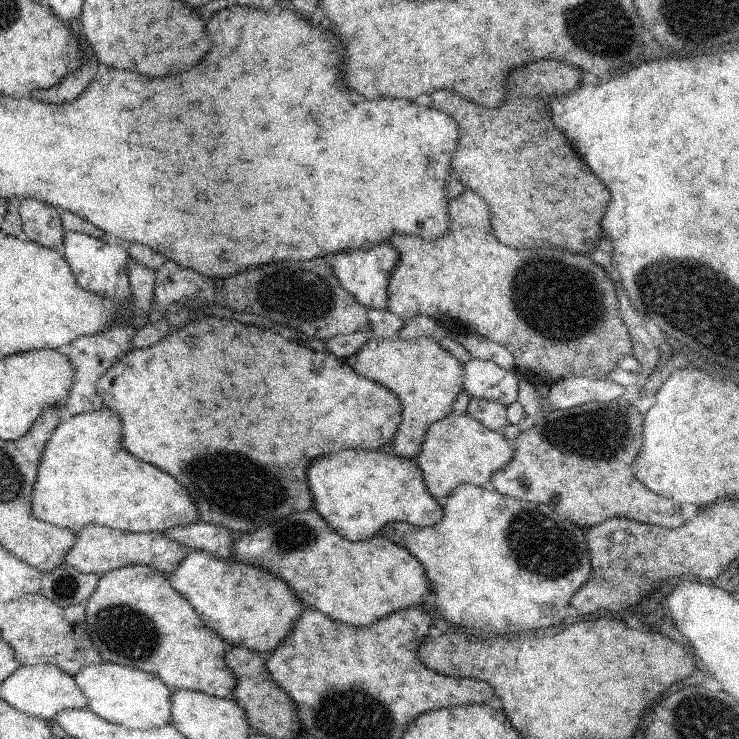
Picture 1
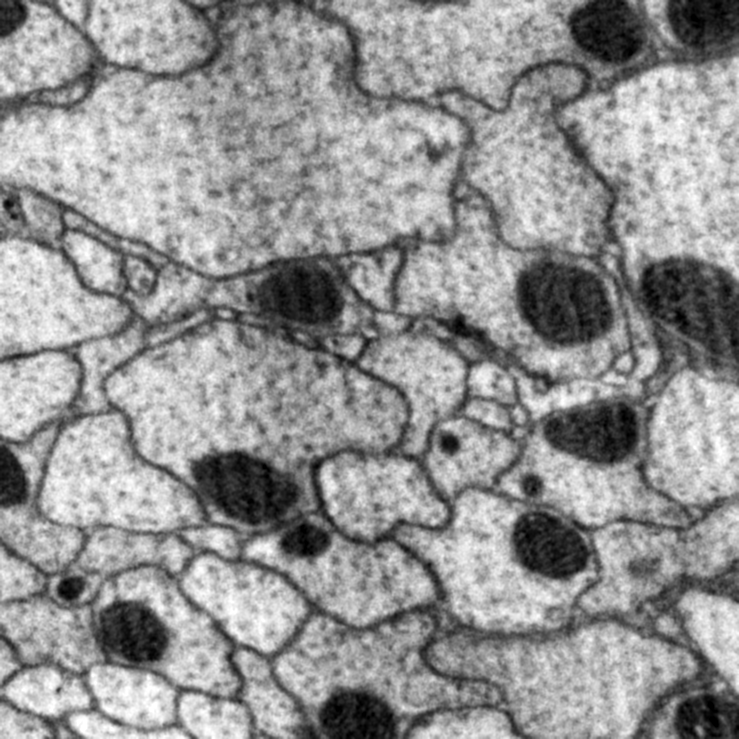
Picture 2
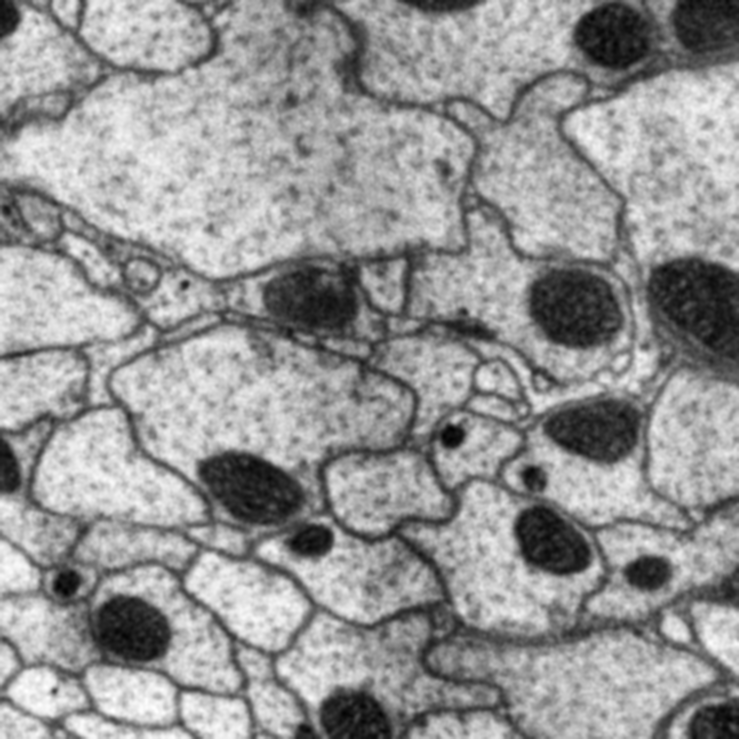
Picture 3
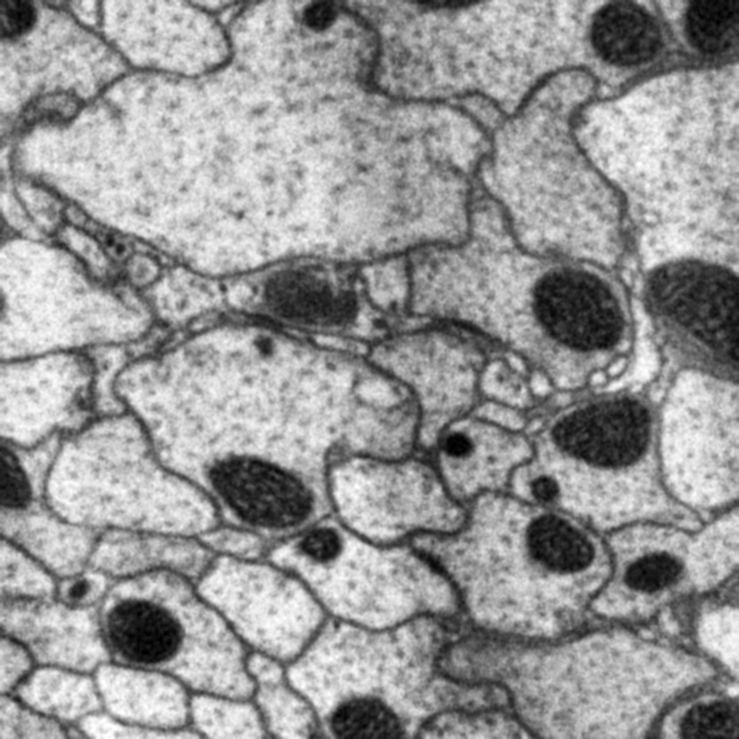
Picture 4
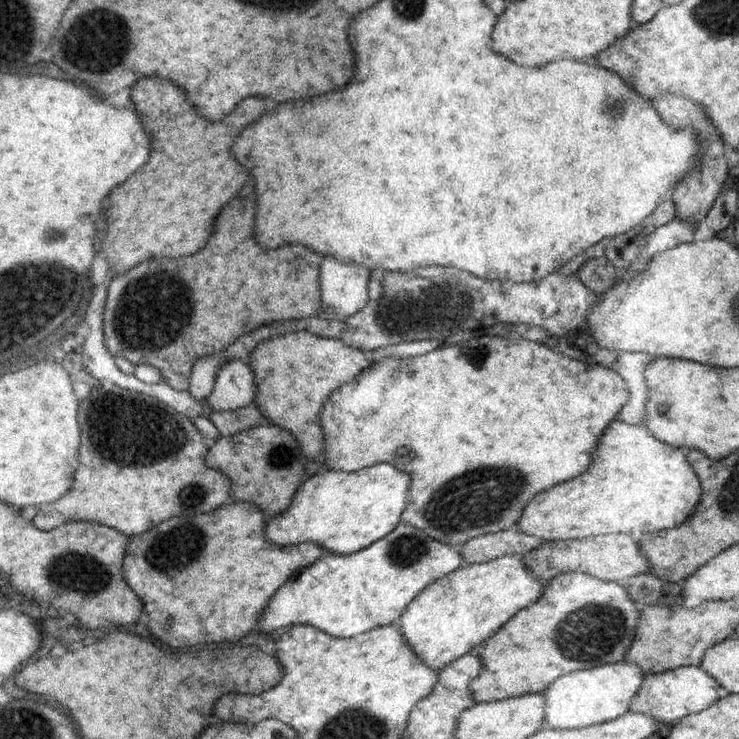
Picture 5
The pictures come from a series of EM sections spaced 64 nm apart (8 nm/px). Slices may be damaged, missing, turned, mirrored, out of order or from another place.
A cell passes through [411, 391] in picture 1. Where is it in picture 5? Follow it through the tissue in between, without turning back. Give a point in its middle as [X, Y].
[291, 376]

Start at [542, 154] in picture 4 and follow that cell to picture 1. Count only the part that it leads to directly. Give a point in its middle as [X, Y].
[541, 194]

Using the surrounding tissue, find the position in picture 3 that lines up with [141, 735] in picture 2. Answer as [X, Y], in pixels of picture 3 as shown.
[136, 734]

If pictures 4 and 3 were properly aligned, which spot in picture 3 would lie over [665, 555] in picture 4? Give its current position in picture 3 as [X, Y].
[666, 557]

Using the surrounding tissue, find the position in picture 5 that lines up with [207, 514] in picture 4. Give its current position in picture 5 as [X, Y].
[538, 517]

